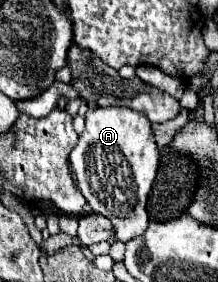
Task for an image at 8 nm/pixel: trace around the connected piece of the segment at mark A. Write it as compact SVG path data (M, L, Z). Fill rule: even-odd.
M93 108L85 114L85 130L71 152L71 170L93 212L113 222L115 236L127 242L147 230L147 194L153 186L159 148L145 114L131 108Z

